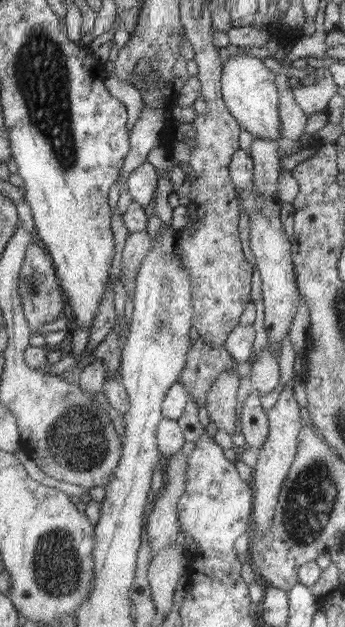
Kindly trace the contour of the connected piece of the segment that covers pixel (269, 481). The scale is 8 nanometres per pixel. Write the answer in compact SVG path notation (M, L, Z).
M288 387L280 393L274 407L266 413L269 419L269 434L262 448L257 450L257 465L252 471L252 485L255 489L253 530L258 532L266 532L272 524L272 518L276 513L276 504L279 503L279 495L283 491L283 482L287 480L295 456L298 455L299 434L304 423L300 417L300 405L296 401L295 393Z

